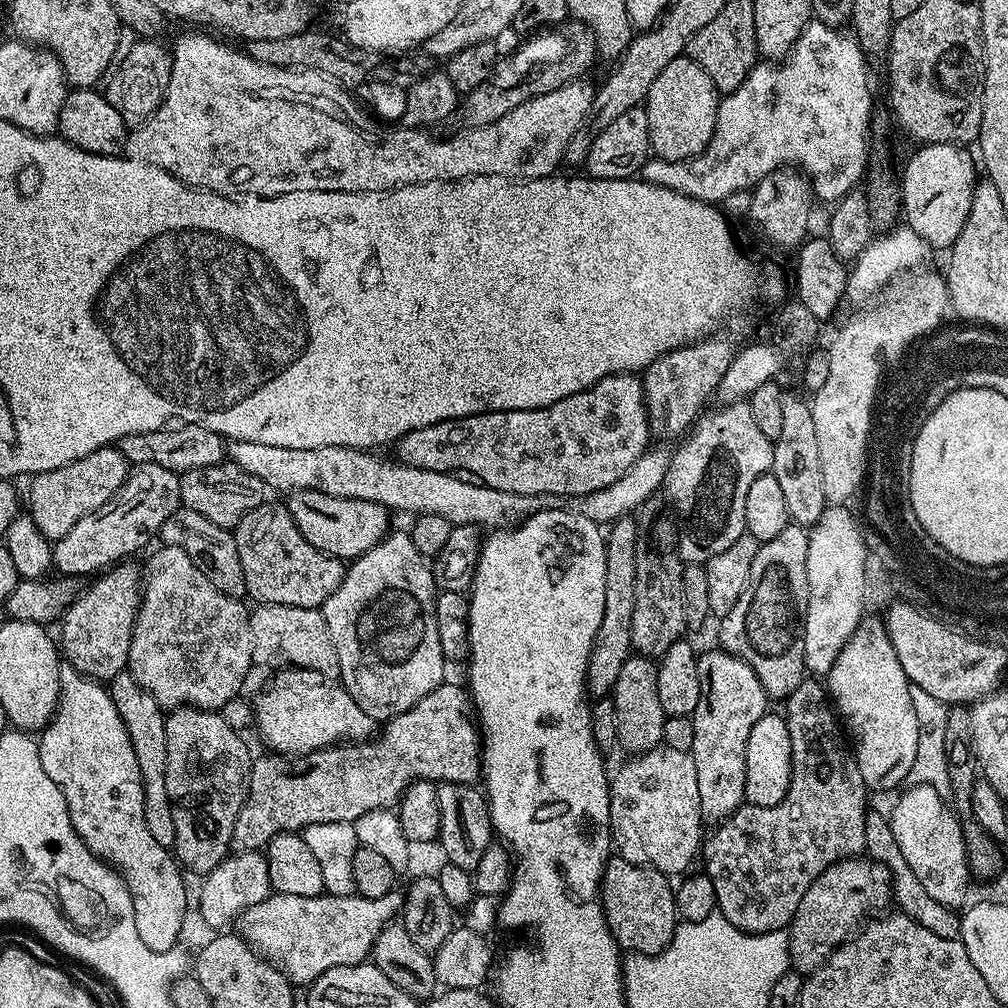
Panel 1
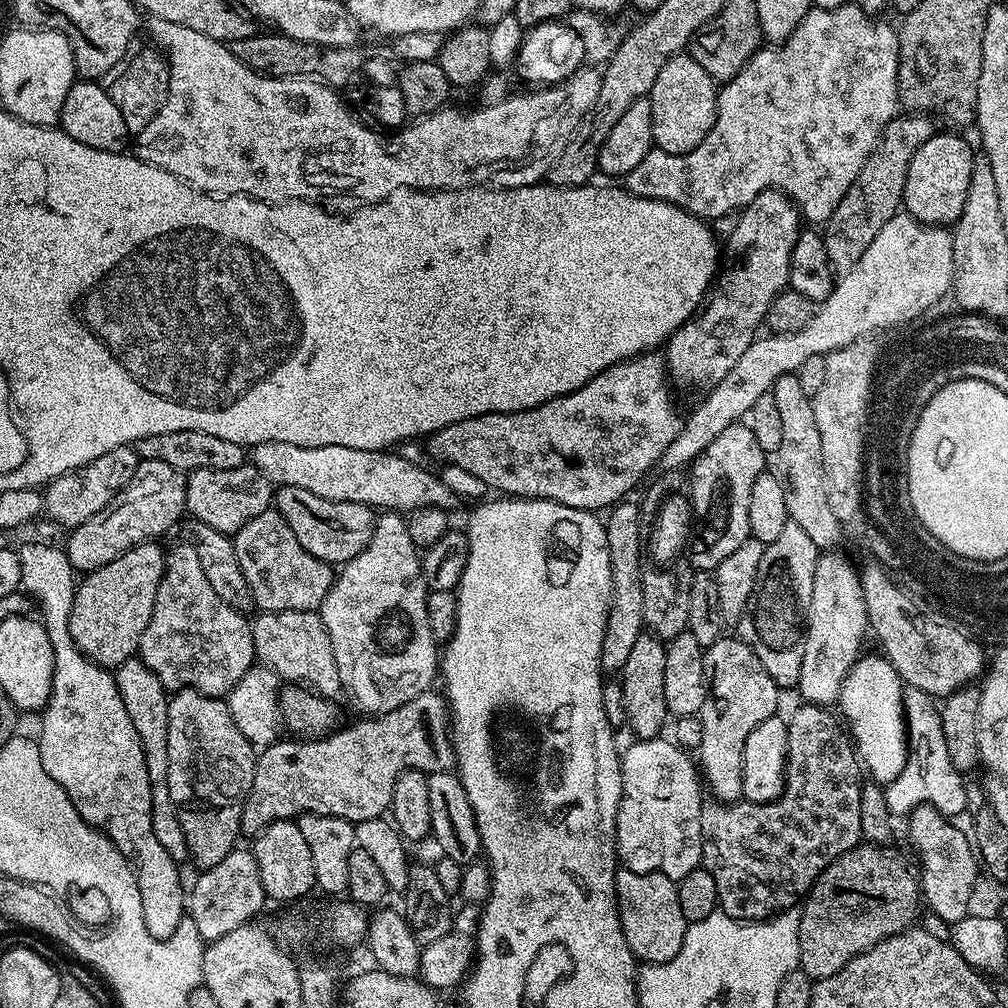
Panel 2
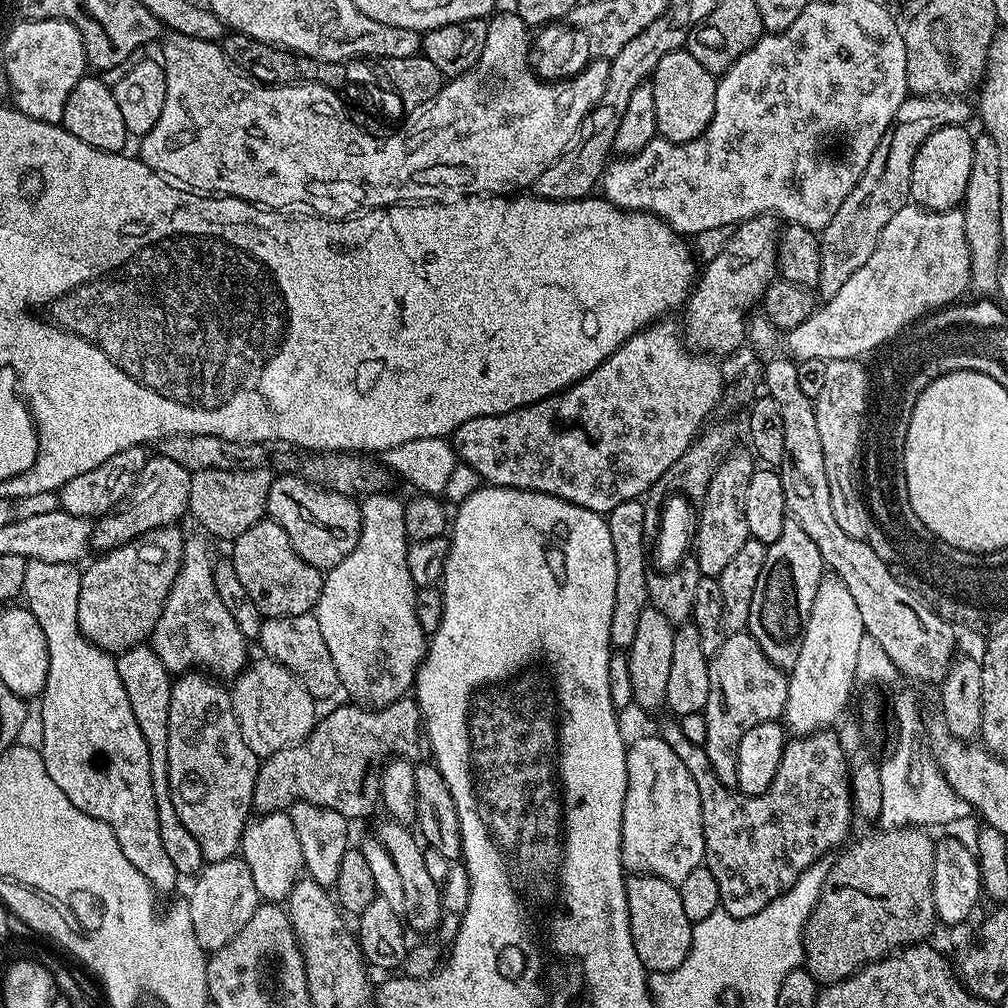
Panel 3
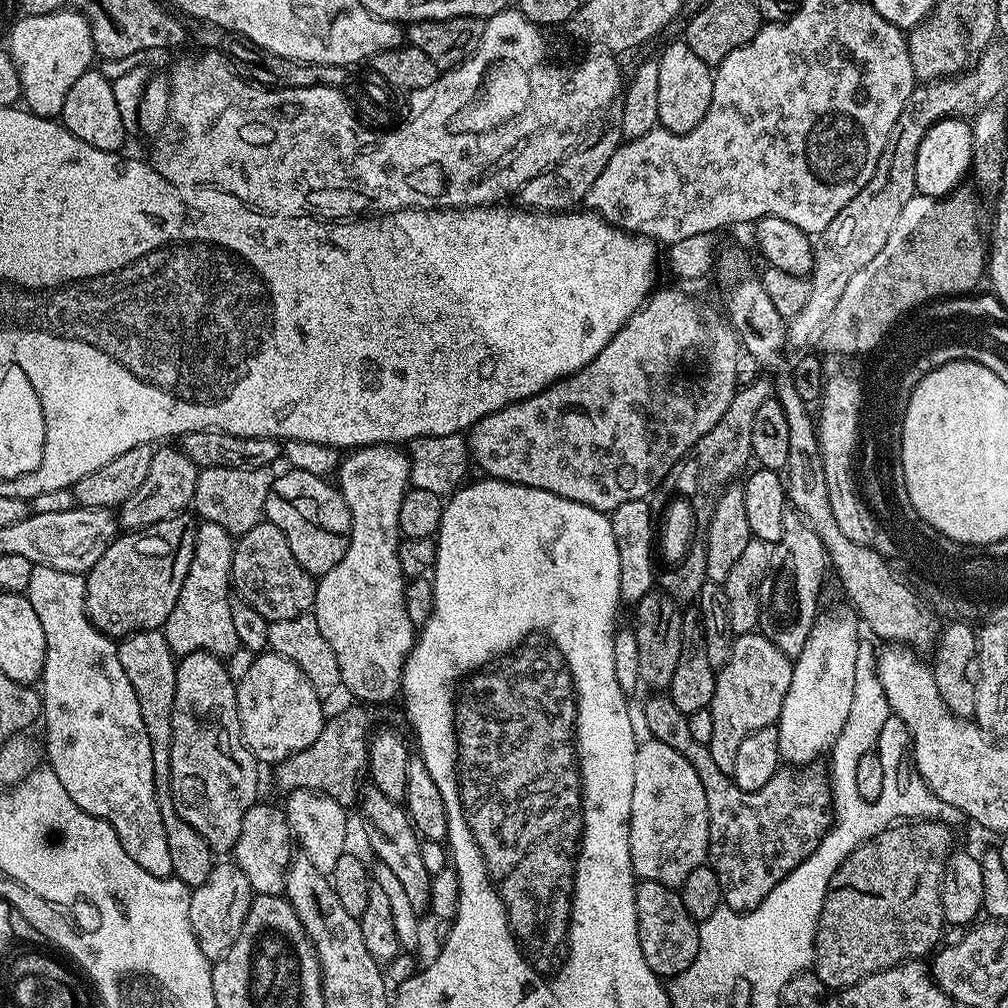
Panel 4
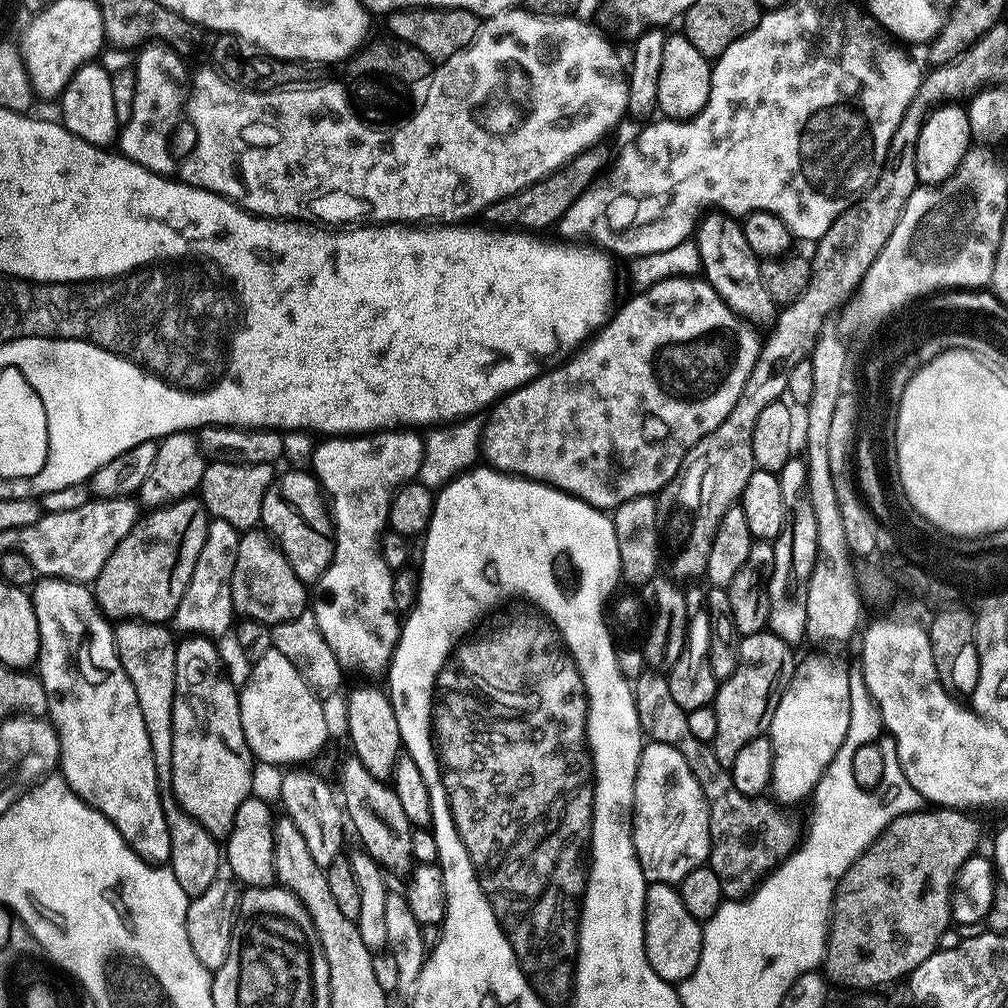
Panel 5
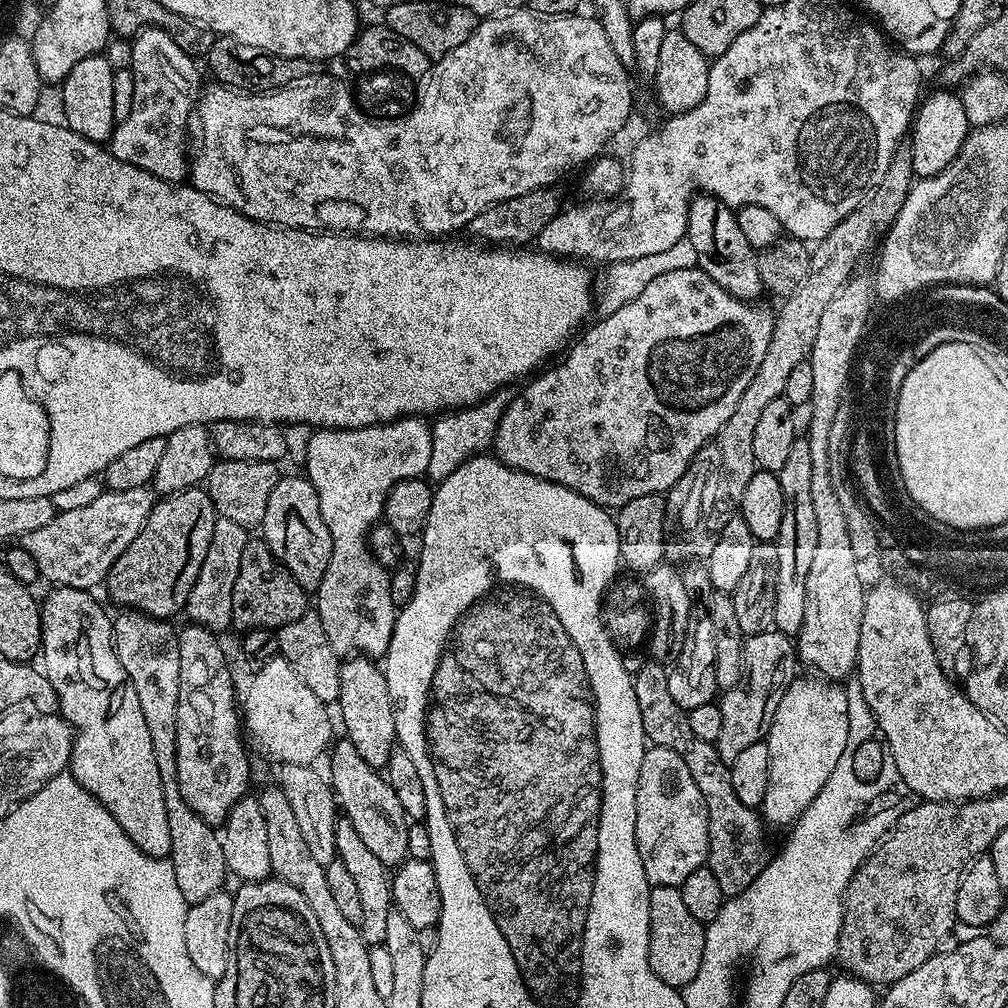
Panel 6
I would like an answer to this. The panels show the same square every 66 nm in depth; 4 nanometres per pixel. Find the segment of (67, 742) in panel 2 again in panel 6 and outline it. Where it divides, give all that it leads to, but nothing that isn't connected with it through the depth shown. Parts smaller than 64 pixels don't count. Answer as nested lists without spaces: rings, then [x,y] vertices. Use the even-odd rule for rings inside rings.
[[[53,587],[40,604],[42,622],[42,671],[54,686],[59,715],[72,728],[72,759],[70,771],[74,779],[106,809],[122,826],[126,838],[138,846],[147,856],[171,857],[170,822],[166,818],[166,798],[162,794],[162,778],[158,774],[158,762],[154,762],[154,746],[150,743],[150,730],[146,730],[146,718],[142,718],[142,706],[138,706],[138,694],[128,681],[122,662],[118,662],[116,648],[112,644],[111,615],[104,613],[105,605],[83,588]]]

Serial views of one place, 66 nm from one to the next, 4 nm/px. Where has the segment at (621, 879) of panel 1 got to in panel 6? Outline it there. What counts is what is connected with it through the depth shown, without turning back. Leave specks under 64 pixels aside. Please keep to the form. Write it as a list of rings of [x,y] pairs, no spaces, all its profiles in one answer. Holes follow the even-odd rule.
[[[655,886],[648,893],[650,902],[650,970],[666,986],[683,990],[692,981],[694,974],[698,974],[698,966],[702,966],[704,953],[705,925],[698,922],[698,918],[690,915],[688,908],[682,903],[679,887]]]

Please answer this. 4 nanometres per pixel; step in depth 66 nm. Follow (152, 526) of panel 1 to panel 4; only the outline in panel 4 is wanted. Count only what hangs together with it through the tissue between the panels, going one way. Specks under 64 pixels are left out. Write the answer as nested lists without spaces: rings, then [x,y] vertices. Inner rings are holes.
[[[160,446],[153,451],[150,470],[146,473],[146,482],[142,482],[142,486],[138,486],[138,490],[134,490],[134,494],[130,494],[130,498],[126,498],[126,502],[120,505],[118,524],[121,529],[135,530],[145,528],[154,522],[162,522],[166,518],[183,513],[191,505],[194,498],[194,486],[198,486],[197,466],[194,462],[190,462],[190,458],[186,458],[186,454],[181,452],[179,447],[164,447],[168,446]]]

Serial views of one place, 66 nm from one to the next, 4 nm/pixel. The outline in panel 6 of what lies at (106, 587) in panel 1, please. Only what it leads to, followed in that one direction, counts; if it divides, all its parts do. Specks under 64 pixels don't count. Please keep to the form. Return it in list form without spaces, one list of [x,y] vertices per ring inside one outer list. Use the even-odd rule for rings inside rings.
[[[200,486],[157,499],[138,536],[108,571],[107,599],[121,604],[121,609],[139,610],[148,616],[172,618],[175,612],[183,613],[217,518],[210,494]]]

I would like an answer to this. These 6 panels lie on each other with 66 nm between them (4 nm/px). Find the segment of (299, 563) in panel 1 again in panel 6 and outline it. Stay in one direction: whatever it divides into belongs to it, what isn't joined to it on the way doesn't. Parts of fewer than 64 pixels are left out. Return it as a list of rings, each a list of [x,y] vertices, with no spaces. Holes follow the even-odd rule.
[[[249,539],[248,545],[242,550],[242,564],[238,566],[238,578],[234,581],[232,624],[244,628],[243,630],[278,630],[286,622],[302,618],[302,614],[309,611],[309,608],[310,600],[304,588],[294,582],[294,578],[276,559],[263,539]]]

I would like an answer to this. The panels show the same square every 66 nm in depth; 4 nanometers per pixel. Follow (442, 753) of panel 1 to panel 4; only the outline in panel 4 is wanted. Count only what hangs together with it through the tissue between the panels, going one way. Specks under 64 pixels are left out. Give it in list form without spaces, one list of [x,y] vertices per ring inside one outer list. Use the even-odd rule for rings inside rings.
[[[348,708],[337,716],[329,715],[324,721],[324,729],[310,746],[298,750],[275,765],[276,784],[281,788],[281,793],[287,794],[299,788],[311,788],[345,806],[357,803],[358,793],[362,788],[360,776],[362,780],[368,767],[370,739],[368,716],[363,712],[365,709],[360,708]]]

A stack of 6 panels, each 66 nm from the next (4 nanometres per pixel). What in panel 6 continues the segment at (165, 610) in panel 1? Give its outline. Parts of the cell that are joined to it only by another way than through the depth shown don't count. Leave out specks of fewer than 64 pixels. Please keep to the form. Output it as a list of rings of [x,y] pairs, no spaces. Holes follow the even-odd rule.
[[[217,518],[214,522],[214,534],[210,538],[206,558],[202,558],[198,578],[190,590],[186,605],[186,616],[191,623],[213,630],[221,630],[232,624],[234,581],[238,578],[238,566],[242,564],[242,550],[248,545],[249,539],[249,529],[238,526],[238,522],[230,522],[230,518]]]

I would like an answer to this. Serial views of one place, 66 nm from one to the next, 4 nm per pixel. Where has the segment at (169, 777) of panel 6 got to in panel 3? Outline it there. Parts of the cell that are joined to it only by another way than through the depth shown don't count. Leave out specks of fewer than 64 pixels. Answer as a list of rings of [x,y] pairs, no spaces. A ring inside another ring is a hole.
[[[147,643],[127,648],[116,656],[118,678],[122,678],[122,686],[126,686],[126,698],[130,698],[130,710],[134,710],[134,718],[138,722],[138,730],[142,730],[142,738],[146,738],[146,750],[150,750],[150,778],[154,786],[154,802],[158,810],[158,834],[162,834],[162,847],[174,865],[177,877],[192,878],[204,867],[206,861],[194,834],[182,826],[182,818],[178,818],[178,810],[174,810],[172,795],[168,789],[168,747],[170,746],[170,694],[172,693],[173,673],[162,666],[162,658],[154,654]]]

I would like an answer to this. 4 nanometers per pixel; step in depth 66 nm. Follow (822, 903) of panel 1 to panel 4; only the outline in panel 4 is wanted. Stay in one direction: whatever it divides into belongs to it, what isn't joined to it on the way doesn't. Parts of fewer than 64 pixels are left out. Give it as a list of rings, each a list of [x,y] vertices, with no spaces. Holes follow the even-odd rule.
[[[913,820],[911,822],[895,823],[892,827],[879,832],[874,838],[864,841],[862,846],[858,846],[852,851],[846,858],[846,862],[842,862],[842,866],[836,871],[834,878],[830,882],[828,893],[824,899],[824,905],[822,906],[822,914],[818,918],[818,926],[816,927],[816,958],[814,961],[814,971],[816,977],[824,983],[825,989],[839,990],[841,988],[849,988],[857,984],[861,976],[869,976],[875,972],[881,972],[887,968],[905,964],[908,960],[920,960],[924,958],[924,955],[927,957],[929,953],[941,943],[939,940],[940,935],[944,932],[944,924],[946,925],[946,913],[942,910],[940,883],[942,882],[944,871],[948,865],[948,858],[954,851],[952,834],[954,834],[954,832],[951,827],[938,821]]]

